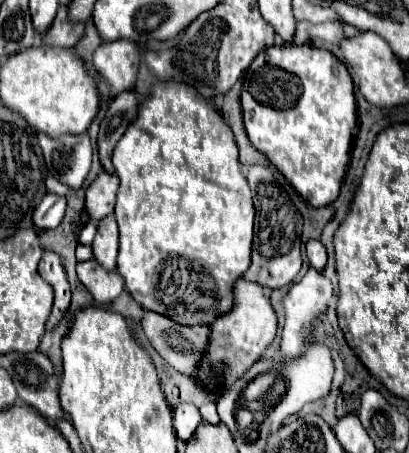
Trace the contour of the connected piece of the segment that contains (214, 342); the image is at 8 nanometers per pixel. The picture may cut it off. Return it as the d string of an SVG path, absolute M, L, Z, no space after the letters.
M238 279L234 287L234 307L230 313L218 317L212 323L212 335L208 351L196 371L196 381L204 385L208 391L222 393L228 385L232 385L236 379L240 379L246 369L264 353L264 349L272 343L276 335L276 313L270 305L270 299L266 297L264 289L258 283Z

